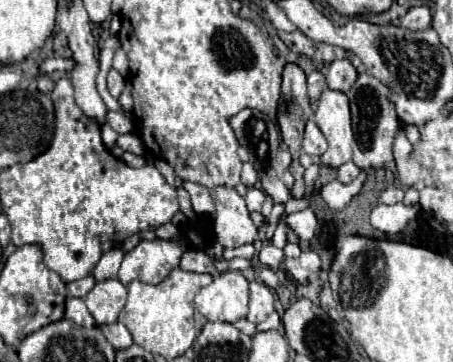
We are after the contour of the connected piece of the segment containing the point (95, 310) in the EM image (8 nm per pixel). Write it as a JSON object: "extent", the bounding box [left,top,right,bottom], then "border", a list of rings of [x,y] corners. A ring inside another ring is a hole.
{"extent":[85,280,127,326],"border":[[[103,280],[97,282],[95,288],[85,298],[85,306],[95,318],[97,326],[113,324],[119,318],[127,302],[127,288],[119,280]]]}

